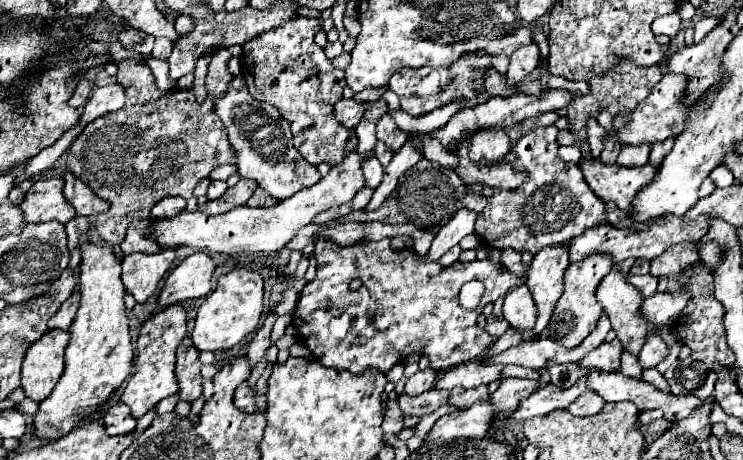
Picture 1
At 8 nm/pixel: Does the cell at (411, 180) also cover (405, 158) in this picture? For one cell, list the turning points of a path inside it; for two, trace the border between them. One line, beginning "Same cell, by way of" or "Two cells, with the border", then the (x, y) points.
Two cells, with the border (365, 209), (368, 212), (375, 211), (378, 207), (381, 207), (382, 203), (385, 203), (385, 200), (394, 192), (399, 178), (423, 158)

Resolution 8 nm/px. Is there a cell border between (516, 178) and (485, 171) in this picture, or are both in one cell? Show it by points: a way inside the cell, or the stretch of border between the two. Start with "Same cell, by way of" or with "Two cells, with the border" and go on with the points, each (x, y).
Same cell, by way of (489, 178)

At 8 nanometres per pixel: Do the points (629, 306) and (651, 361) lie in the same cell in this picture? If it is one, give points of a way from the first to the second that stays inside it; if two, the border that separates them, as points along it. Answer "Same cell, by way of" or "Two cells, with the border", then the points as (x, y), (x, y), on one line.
Two cells, with the border (638, 358), (639, 352), (642, 350), (643, 344), (646, 342), (646, 337), (649, 334), (660, 335), (660, 337), (665, 341)

